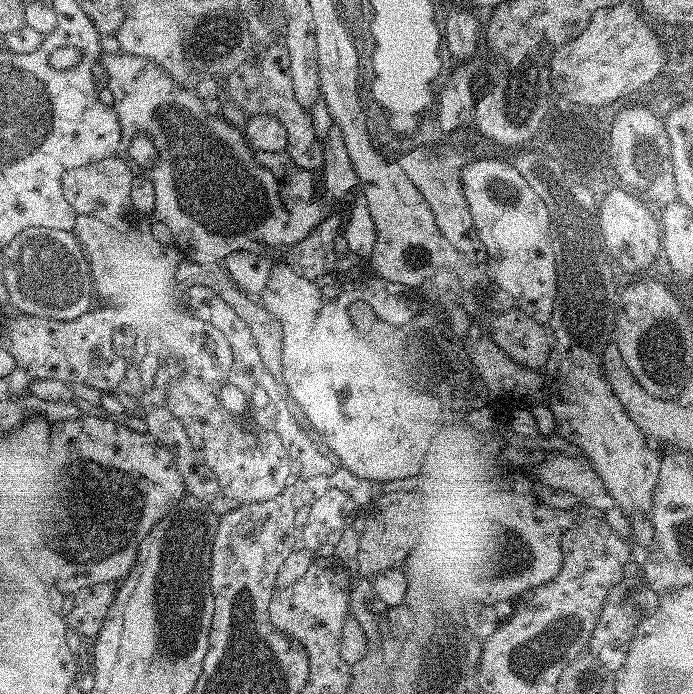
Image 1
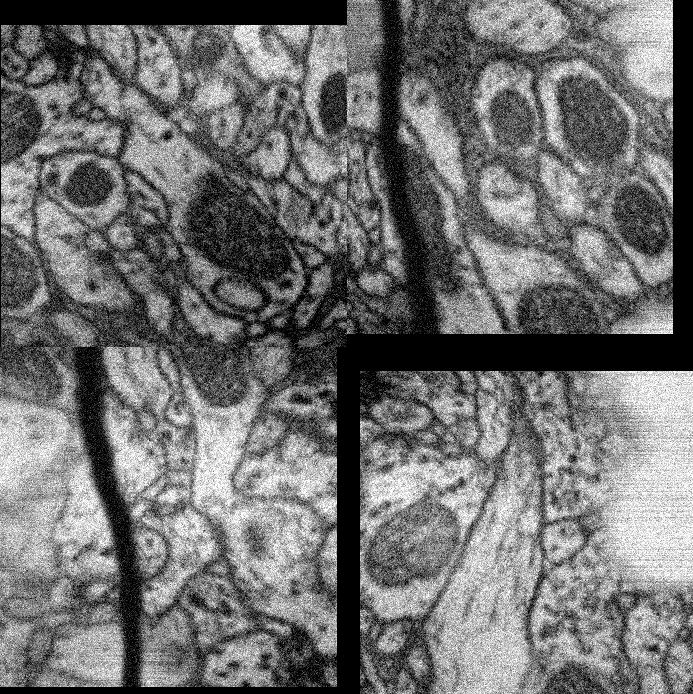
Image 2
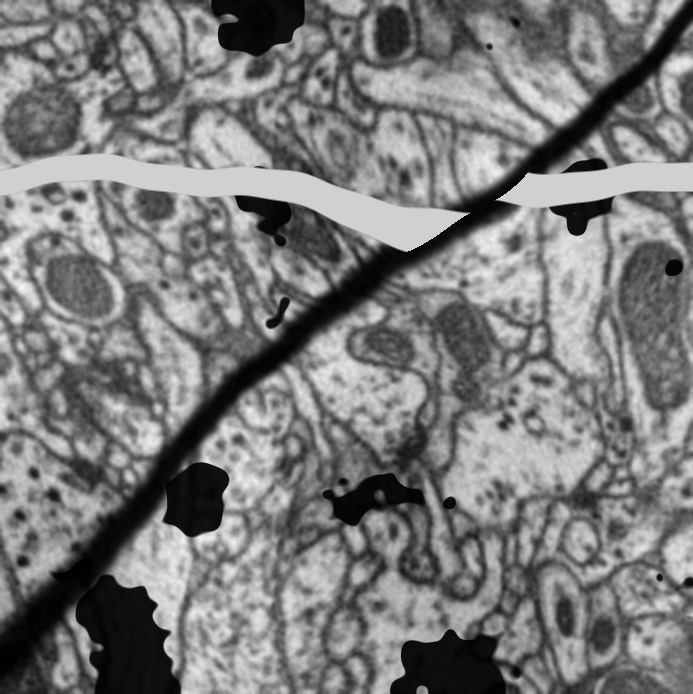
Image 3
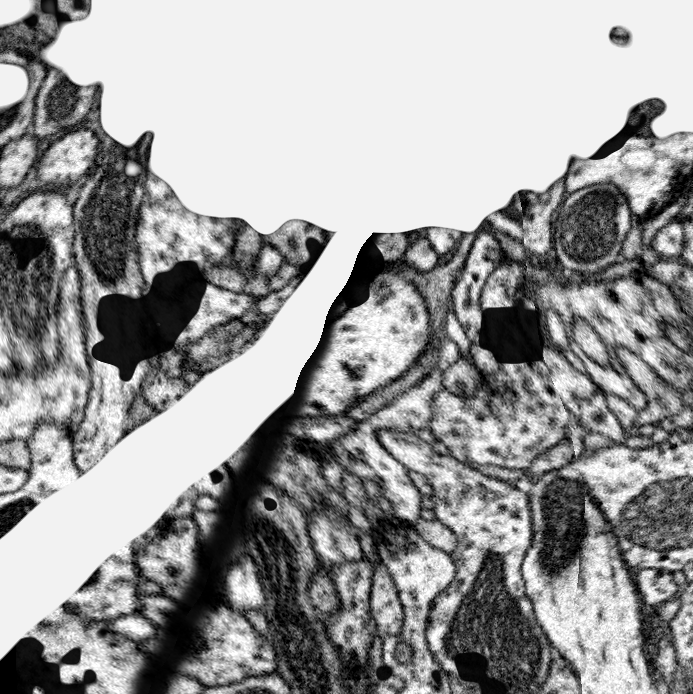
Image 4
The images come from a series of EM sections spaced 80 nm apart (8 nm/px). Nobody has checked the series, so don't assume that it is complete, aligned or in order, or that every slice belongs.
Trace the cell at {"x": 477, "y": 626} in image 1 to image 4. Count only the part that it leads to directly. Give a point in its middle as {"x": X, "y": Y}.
{"x": 244, "y": 589}

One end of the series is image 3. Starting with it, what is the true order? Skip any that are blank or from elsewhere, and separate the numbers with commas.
3, 2, 4, 1

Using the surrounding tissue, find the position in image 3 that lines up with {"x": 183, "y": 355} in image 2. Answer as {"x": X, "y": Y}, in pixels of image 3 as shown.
{"x": 620, "y": 323}

